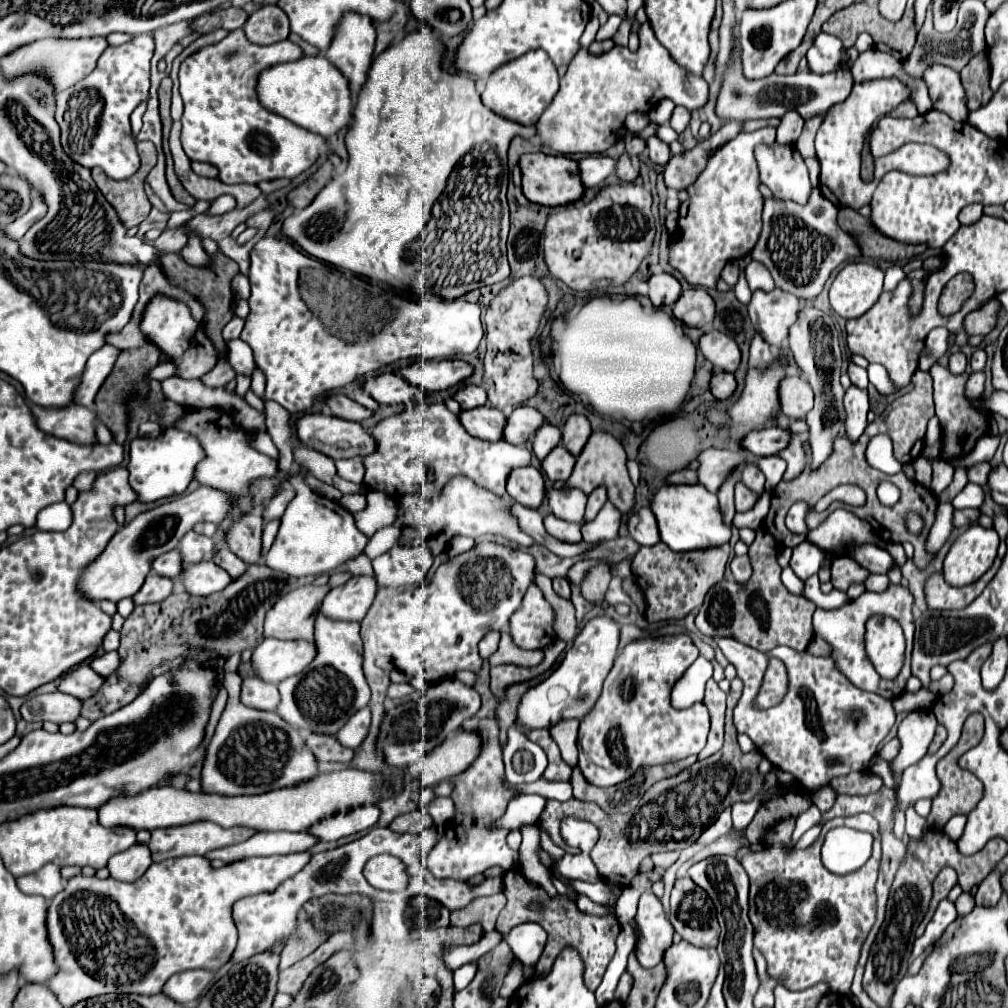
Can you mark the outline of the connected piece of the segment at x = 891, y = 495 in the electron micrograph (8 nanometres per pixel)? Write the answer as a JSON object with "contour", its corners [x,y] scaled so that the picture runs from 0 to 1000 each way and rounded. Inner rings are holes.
{"contour":[[[875,477],[871,481],[871,495],[875,501],[887,501],[893,495],[893,485],[883,477]]]}

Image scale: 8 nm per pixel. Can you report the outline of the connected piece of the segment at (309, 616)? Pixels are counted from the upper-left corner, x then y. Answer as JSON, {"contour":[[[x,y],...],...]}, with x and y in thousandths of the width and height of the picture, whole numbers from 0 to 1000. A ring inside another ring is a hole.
{"contour":[[[327,580],[298,582],[274,596],[264,608],[262,632],[272,634],[300,634],[312,638],[313,604],[327,586]]]}

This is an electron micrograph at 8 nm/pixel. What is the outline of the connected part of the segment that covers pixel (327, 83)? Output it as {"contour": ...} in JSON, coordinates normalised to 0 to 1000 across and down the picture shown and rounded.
{"contour":[[[300,57],[290,63],[272,64],[258,72],[256,78],[258,102],[290,122],[315,132],[319,136],[333,134],[349,120],[349,90],[343,76],[321,57]]]}

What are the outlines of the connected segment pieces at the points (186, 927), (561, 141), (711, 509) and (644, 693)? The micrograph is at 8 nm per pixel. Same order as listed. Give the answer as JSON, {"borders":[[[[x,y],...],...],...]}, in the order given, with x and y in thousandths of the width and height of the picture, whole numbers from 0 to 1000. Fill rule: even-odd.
{"borders":[[[[288,846],[270,850],[246,850],[212,862],[204,850],[177,850],[161,856],[151,856],[135,876],[121,876],[111,870],[71,870],[63,884],[60,884],[48,902],[48,926],[54,939],[60,965],[50,971],[48,979],[63,999],[81,995],[85,991],[119,985],[121,977],[131,975],[131,985],[157,987],[163,975],[187,961],[218,961],[234,939],[234,918],[230,914],[230,898],[246,888],[272,884],[284,870],[294,868],[306,854],[308,846]]],[[[645,23],[637,25],[633,37],[635,49],[631,53],[615,45],[597,55],[587,55],[581,47],[571,53],[562,74],[556,78],[556,90],[532,122],[532,132],[544,148],[554,154],[599,152],[613,142],[613,132],[623,112],[643,112],[659,96],[685,110],[702,102],[702,82],[683,74],[669,63],[665,53],[653,43]]],[[[661,481],[647,495],[647,507],[653,515],[657,537],[667,547],[692,547],[712,543],[724,537],[726,521],[720,521],[712,495],[696,481]]],[[[683,630],[635,634],[617,644],[615,666],[603,668],[591,701],[575,715],[573,761],[583,777],[591,781],[607,781],[625,773],[633,761],[669,757],[692,749],[698,743],[704,725],[700,699],[690,697],[677,705],[665,699],[667,680],[690,652],[692,644]]]]}

